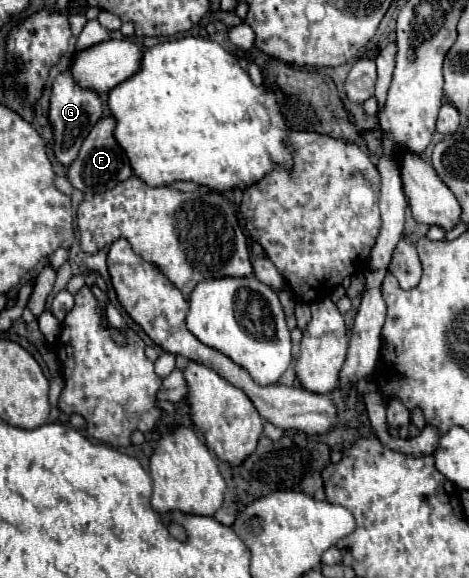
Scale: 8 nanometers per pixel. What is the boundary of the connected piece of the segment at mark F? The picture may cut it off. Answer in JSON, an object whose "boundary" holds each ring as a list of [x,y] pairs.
{"boundary":[[[112,117],[100,119],[96,123],[96,127],[92,127],[90,135],[84,139],[82,149],[78,153],[78,159],[68,169],[68,181],[72,183],[74,189],[80,189],[86,197],[92,197],[96,193],[108,191],[116,183],[120,183],[120,181],[124,181],[124,179],[128,179],[132,175],[128,157],[124,155],[124,151],[116,143],[112,131],[114,131],[114,119]]]}

